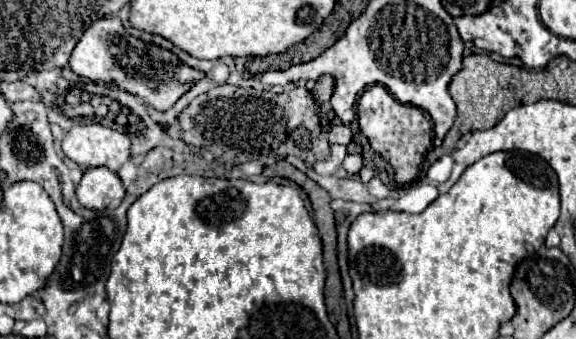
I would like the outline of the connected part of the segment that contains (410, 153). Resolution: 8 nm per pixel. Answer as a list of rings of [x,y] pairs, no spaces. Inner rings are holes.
[[[375,84],[361,94],[357,102],[357,118],[363,134],[371,142],[371,148],[395,168],[395,182],[407,184],[415,180],[423,156],[433,144],[433,126],[427,116],[411,104],[401,104],[381,84]]]

